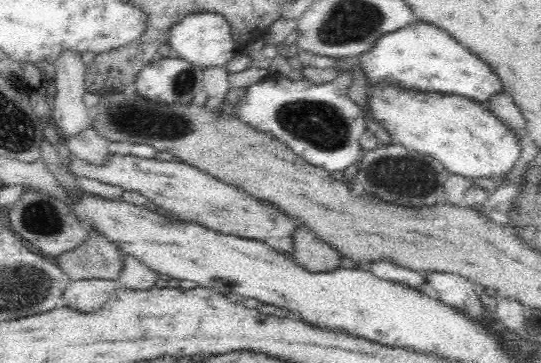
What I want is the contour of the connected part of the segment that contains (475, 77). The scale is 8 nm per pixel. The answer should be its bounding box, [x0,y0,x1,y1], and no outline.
[332,21,502,103]

